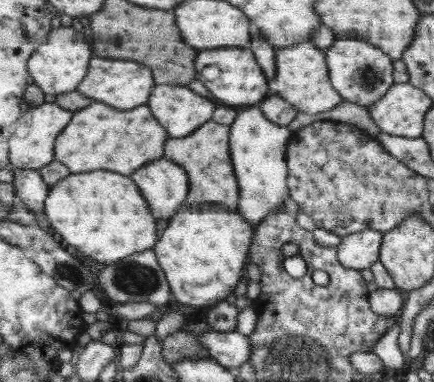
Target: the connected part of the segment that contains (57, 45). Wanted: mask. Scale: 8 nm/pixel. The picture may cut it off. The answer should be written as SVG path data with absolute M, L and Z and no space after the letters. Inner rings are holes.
M57 25L47 44L40 47L29 62L29 71L32 73L34 83L41 86L45 92L57 96L77 90L81 82L87 78L93 60L93 44L85 40L91 39L88 35L77 32L72 26Z

